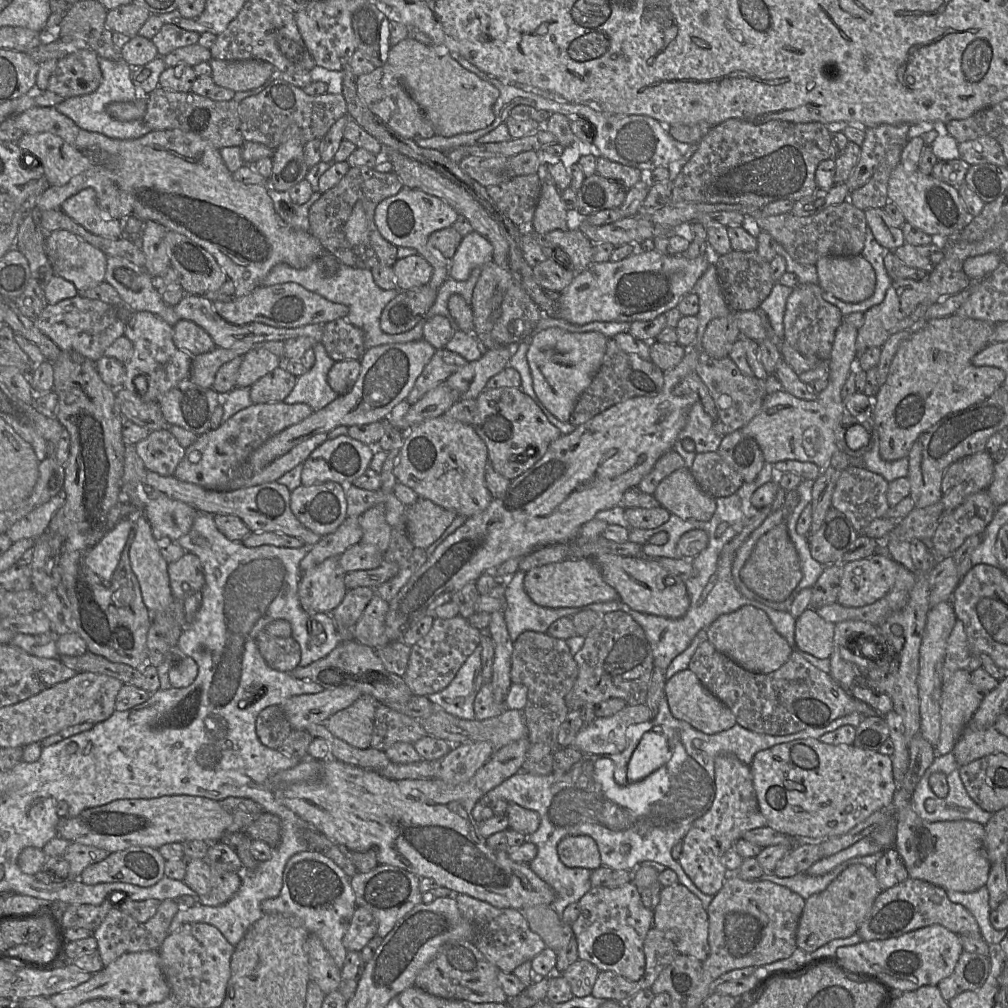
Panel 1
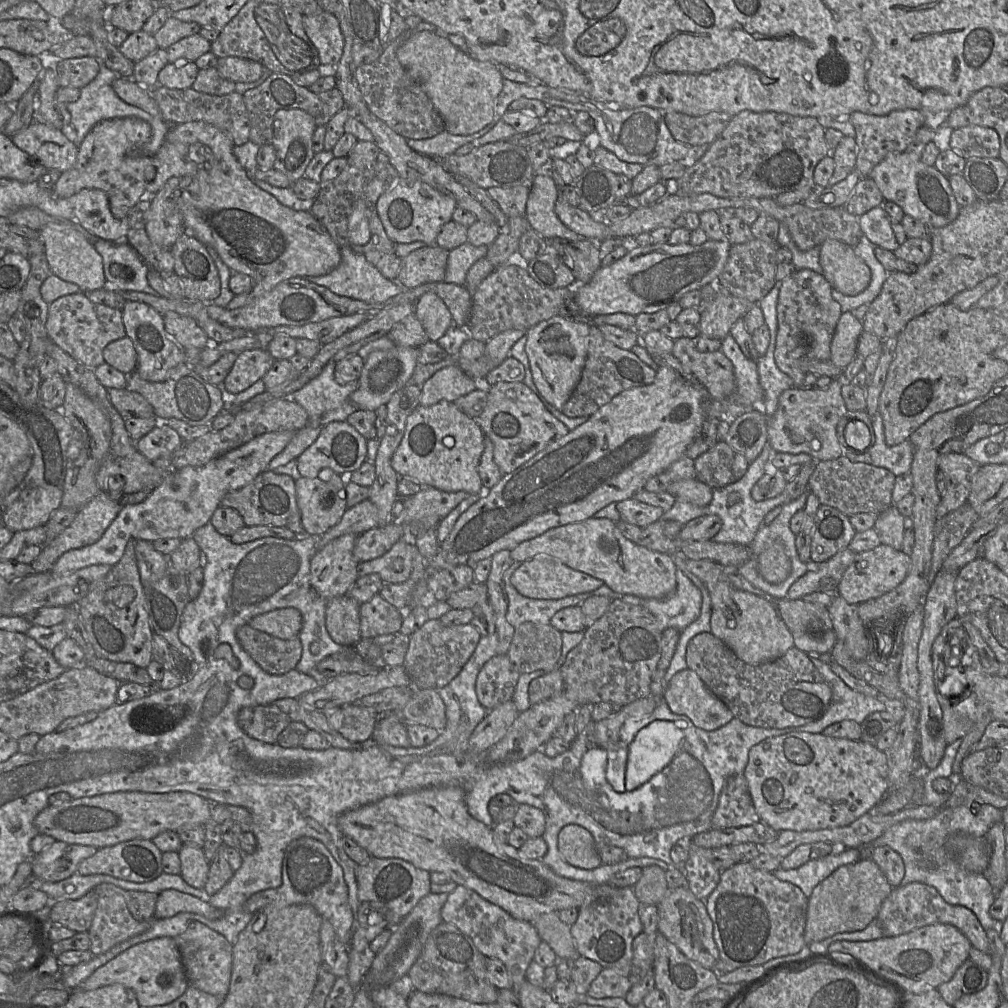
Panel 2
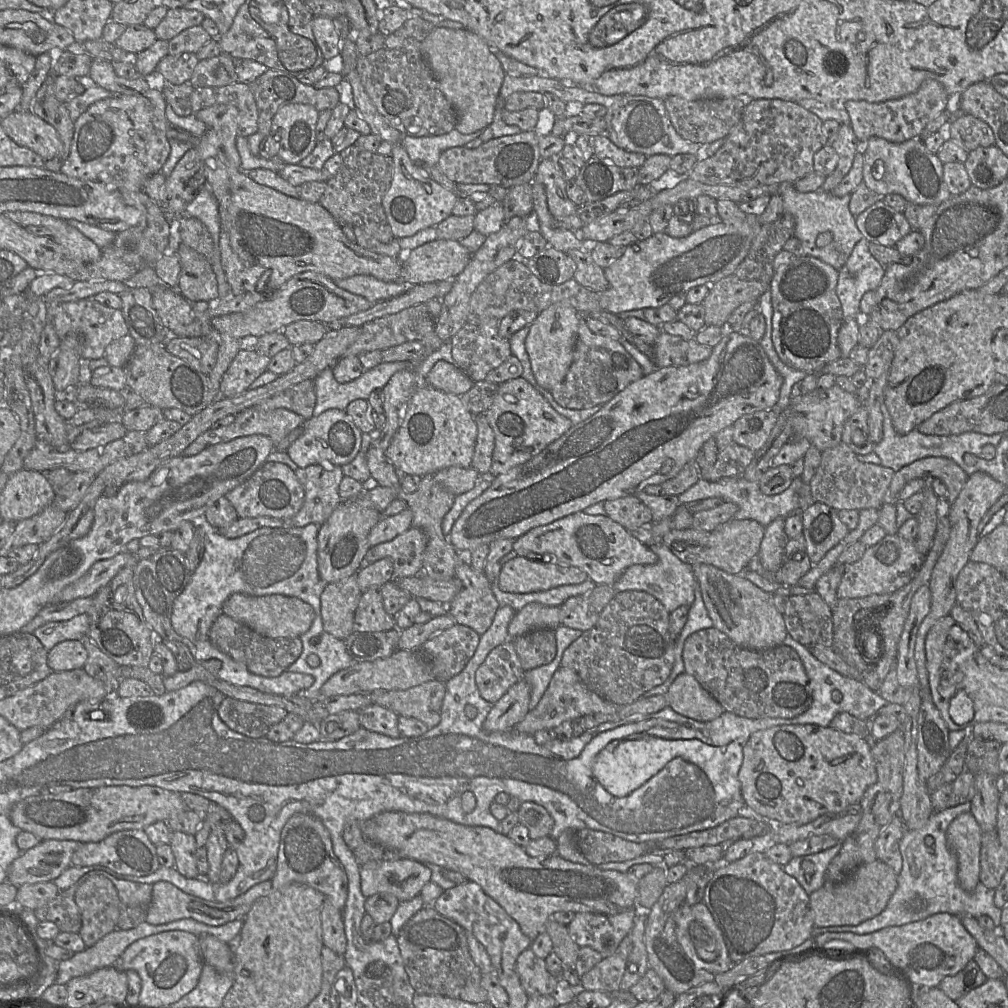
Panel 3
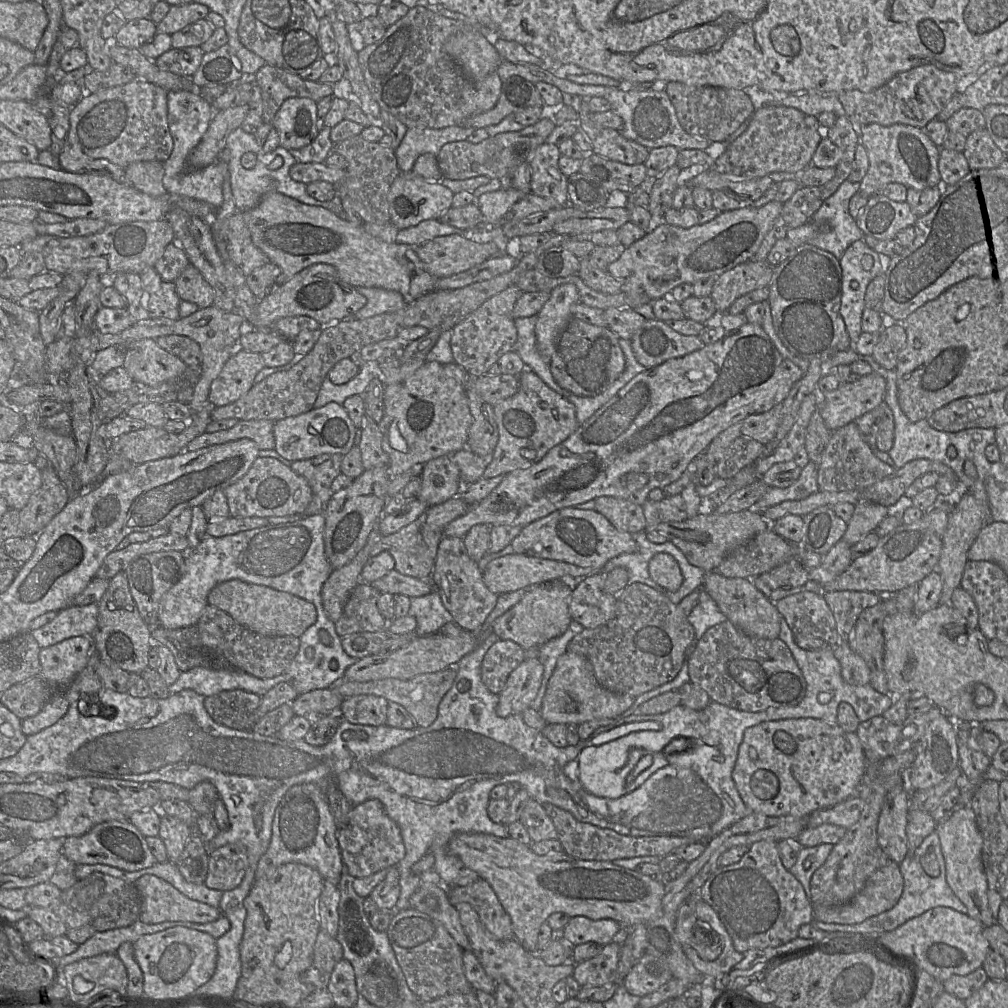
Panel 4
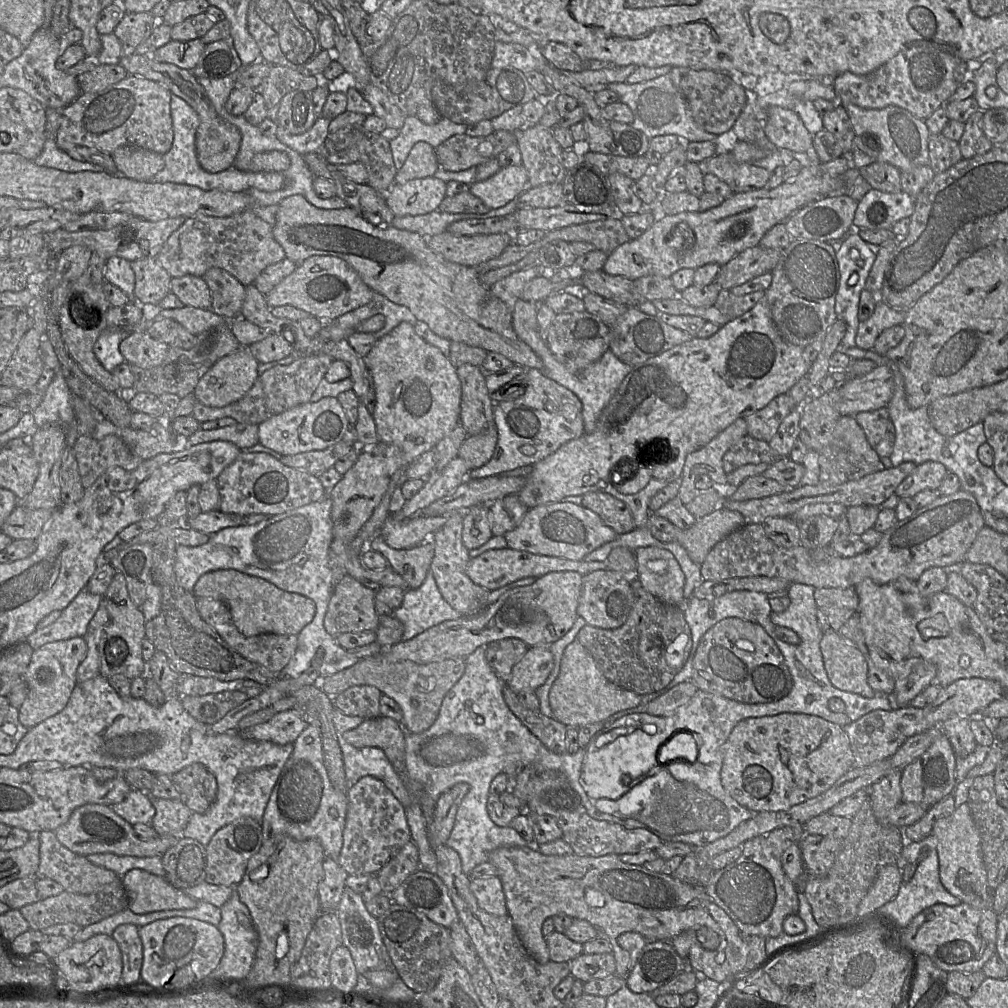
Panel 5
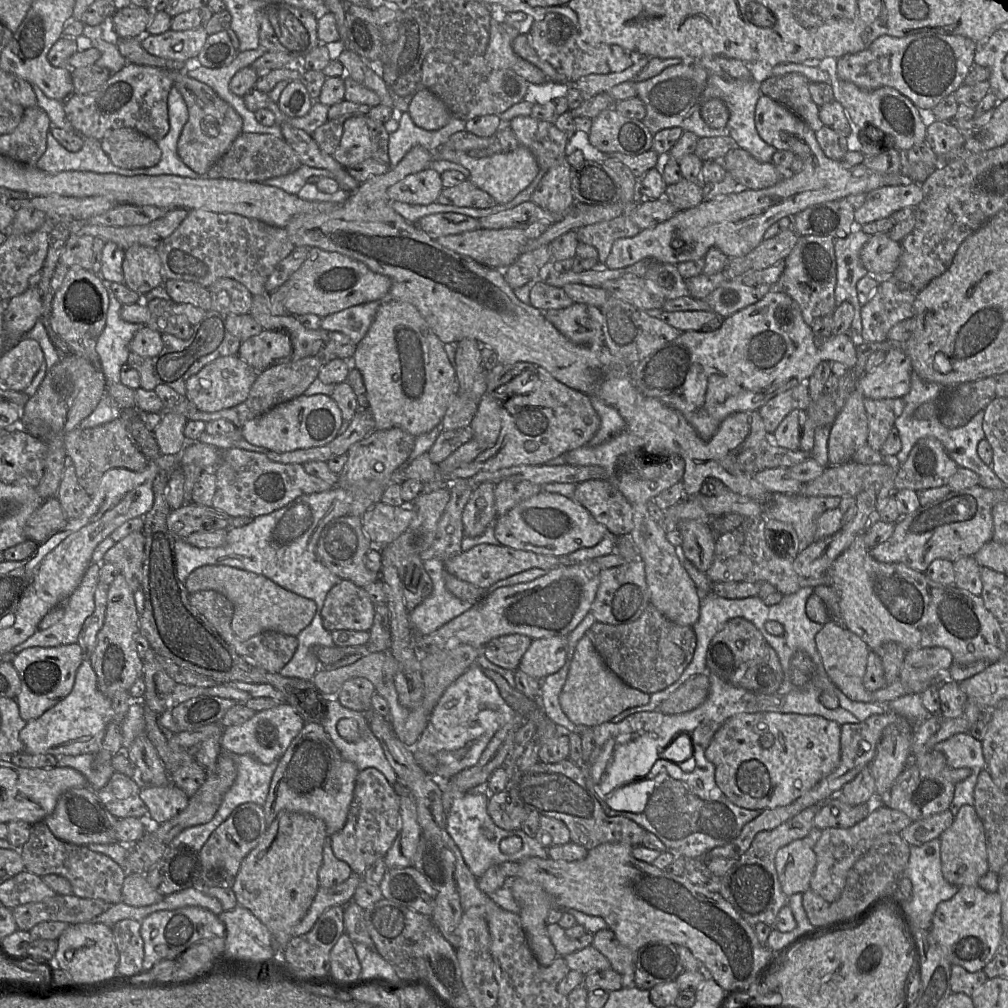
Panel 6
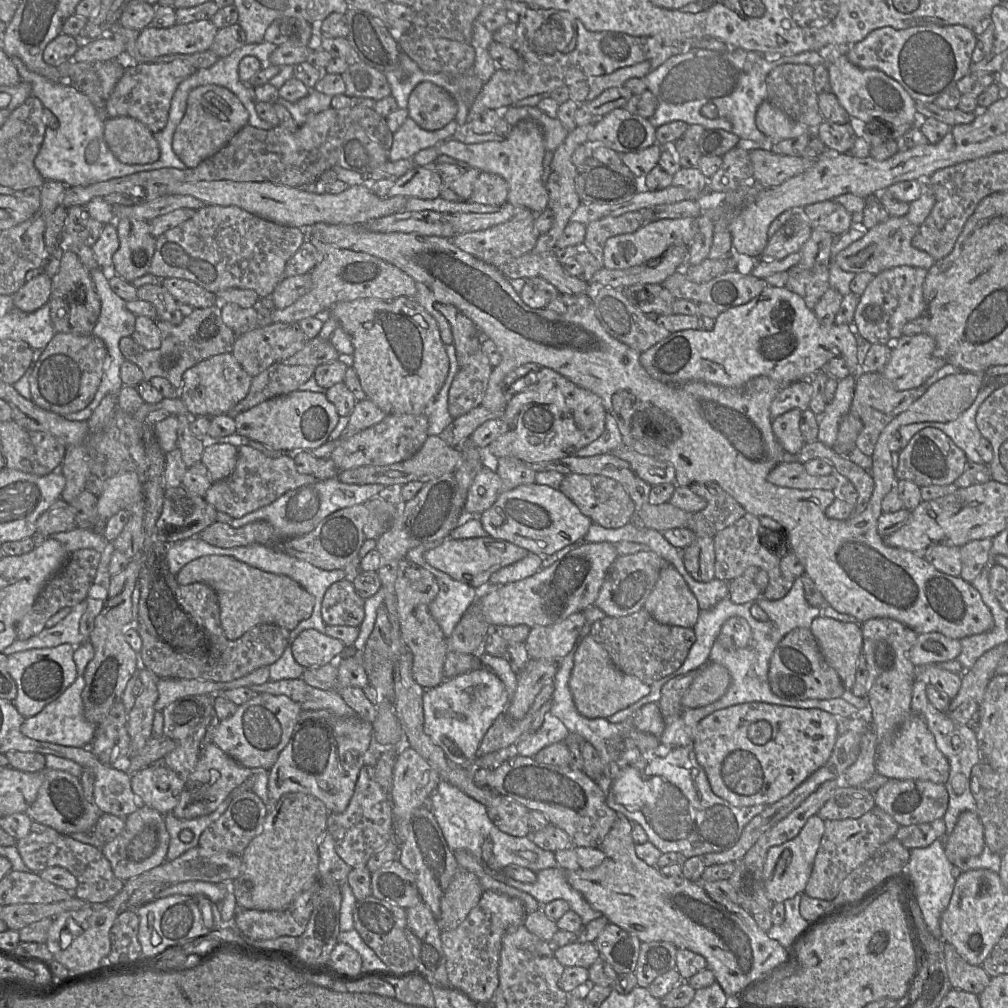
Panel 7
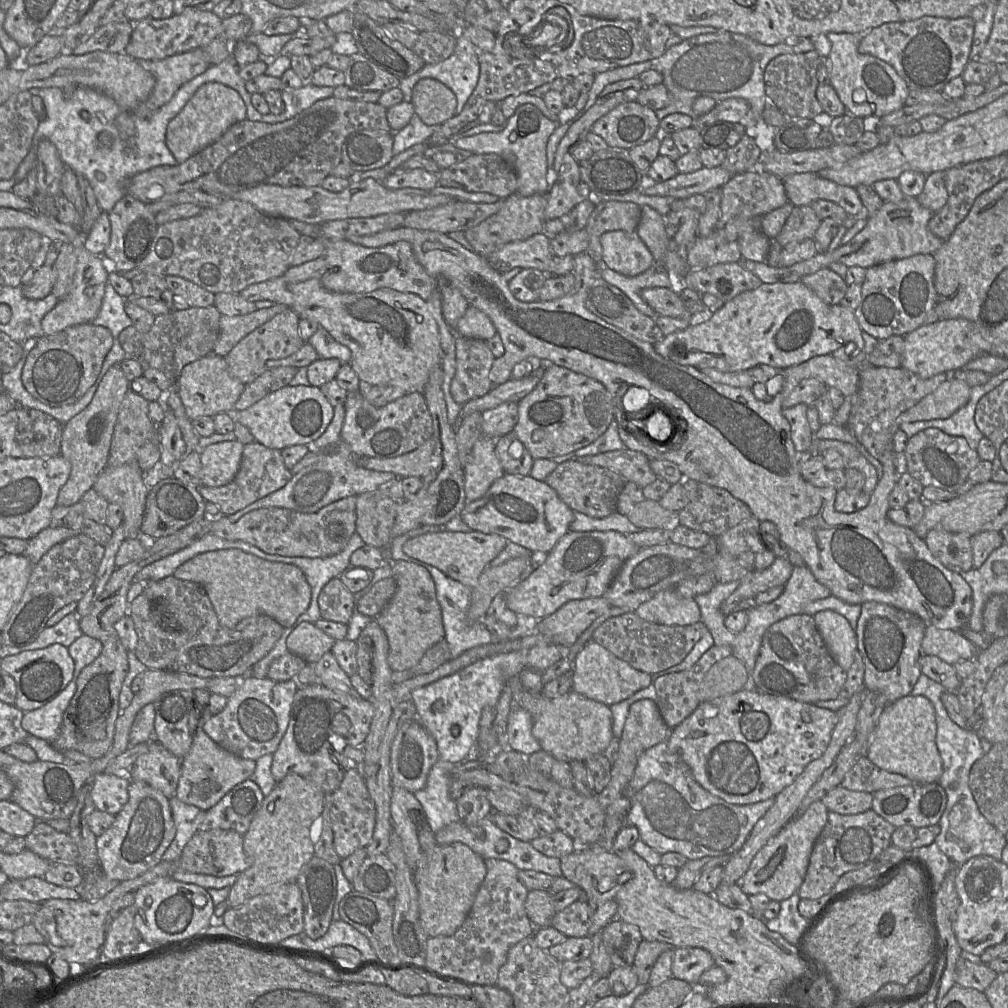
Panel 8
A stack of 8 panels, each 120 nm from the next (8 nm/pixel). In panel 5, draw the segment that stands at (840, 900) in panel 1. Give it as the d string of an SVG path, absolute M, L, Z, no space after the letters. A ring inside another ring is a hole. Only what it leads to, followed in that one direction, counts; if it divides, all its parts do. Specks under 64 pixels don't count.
M897 864L881 868L865 897L858 905L858 917L856 918L876 913L880 907L894 899L902 882L902 870Z

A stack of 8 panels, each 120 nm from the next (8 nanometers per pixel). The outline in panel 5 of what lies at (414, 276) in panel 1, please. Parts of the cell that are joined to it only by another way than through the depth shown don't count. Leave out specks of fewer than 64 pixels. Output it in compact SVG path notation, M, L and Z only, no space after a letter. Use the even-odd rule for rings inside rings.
M446 231L427 238L431 250L450 262L470 267L497 258L512 242L512 237L505 233L455 236Z

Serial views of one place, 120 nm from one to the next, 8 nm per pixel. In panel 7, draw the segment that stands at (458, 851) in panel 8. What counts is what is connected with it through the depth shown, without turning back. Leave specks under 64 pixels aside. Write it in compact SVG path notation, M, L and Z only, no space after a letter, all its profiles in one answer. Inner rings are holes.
M459 867L441 898L441 915L437 919L440 931L458 927L478 904L482 893L477 876Z

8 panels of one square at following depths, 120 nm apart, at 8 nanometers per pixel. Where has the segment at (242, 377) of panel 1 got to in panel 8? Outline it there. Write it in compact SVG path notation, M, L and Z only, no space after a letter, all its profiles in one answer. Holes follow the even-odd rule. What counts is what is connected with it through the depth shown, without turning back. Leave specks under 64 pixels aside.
M209 354L187 364L176 380L176 387L187 416L193 420L203 416L214 417L219 413L232 415L245 384L231 375L225 357Z

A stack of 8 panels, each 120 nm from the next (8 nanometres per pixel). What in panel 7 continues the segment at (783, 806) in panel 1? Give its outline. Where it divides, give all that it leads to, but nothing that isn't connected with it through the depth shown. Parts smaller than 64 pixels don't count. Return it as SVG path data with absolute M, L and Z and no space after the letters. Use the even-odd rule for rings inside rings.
M748 702L717 710L703 718L694 732L694 752L715 795L737 807L771 805L788 796L826 764L838 737L839 720L820 709L802 709Z

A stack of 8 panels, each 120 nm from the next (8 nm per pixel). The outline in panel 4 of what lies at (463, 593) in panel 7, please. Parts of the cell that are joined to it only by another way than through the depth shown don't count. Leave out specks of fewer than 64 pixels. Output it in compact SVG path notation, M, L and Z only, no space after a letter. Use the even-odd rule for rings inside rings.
M437 589L427 595L412 597L408 615L416 619L415 632L418 636L431 635L453 622Z

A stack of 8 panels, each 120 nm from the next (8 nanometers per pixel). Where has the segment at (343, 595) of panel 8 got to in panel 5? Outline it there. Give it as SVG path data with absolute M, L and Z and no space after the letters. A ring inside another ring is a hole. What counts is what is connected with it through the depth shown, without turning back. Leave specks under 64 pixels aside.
M345 575L334 586L324 628L335 638L347 632L375 631L379 618L375 609L375 591Z

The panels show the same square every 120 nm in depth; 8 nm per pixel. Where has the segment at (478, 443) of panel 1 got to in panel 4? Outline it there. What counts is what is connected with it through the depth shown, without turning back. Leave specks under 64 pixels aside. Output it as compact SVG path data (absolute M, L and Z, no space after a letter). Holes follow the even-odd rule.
M425 361L413 374L398 383L385 385L384 414L379 424L383 434L382 446L390 460L390 475L403 474L417 464L425 465L440 456L450 456L467 447L472 424L469 400L465 388L445 374L444 365Z

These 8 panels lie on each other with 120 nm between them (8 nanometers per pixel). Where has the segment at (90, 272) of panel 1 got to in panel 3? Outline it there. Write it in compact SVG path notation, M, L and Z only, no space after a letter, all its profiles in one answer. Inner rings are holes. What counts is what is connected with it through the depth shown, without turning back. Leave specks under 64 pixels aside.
M25 211L8 212L5 215L22 227L35 225L49 228L53 240L84 263L97 262L101 257L100 248L78 229L70 226L66 220Z

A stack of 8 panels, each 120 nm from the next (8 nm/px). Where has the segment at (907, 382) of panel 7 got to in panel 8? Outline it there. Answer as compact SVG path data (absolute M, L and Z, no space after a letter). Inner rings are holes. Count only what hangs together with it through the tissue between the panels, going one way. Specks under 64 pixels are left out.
M955 318L938 320L922 325L904 337L904 350L901 367L922 379L931 378L940 373L951 374L961 369L970 360L987 353L987 342L967 319Z

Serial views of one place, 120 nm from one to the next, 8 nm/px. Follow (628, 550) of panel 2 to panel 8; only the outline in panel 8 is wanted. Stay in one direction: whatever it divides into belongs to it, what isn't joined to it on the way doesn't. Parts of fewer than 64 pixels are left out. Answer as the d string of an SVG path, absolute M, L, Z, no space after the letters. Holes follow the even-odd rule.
M504 473L478 500L467 503L459 516L472 531L497 534L532 554L547 554L569 531L574 512L545 482L521 475Z

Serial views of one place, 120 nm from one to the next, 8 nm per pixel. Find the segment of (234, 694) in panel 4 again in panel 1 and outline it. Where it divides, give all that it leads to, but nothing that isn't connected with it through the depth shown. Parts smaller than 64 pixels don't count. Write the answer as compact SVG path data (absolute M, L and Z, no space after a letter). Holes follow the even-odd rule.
M280 705L264 708L256 718L255 727L261 743L278 750L293 730Z

